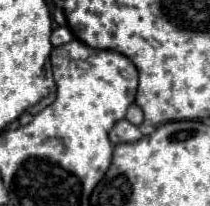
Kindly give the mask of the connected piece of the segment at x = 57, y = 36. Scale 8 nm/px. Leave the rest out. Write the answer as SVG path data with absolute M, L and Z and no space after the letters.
M58 27L58 29L52 31L52 45L54 45L54 47L60 47L62 43L68 43L68 41L72 41L72 39L74 39L74 35L70 33L68 27Z

